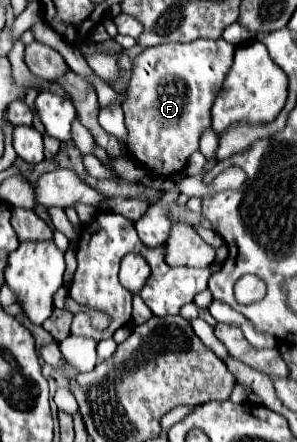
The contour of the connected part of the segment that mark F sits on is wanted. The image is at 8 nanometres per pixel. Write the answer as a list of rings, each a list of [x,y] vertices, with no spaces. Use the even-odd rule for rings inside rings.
[[[196,39],[194,43],[168,43],[148,47],[142,55],[134,59],[128,99],[124,101],[124,105],[138,107],[136,115],[126,123],[130,135],[130,151],[138,163],[146,167],[162,167],[166,173],[156,173],[160,177],[174,175],[186,167],[188,157],[198,149],[198,139],[202,131],[210,127],[210,109],[232,67],[234,51],[236,47],[224,39]]]

